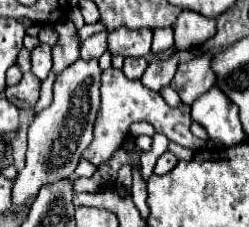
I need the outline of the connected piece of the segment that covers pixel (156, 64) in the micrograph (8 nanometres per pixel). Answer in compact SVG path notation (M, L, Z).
M177 56L165 60L165 62L153 60L153 62L147 66L145 74L141 76L143 86L147 86L147 88L153 90L153 92L159 92L161 88L169 86L169 82L171 82L171 78L173 78L173 74L175 74L175 70L177 70L177 64L179 64L179 58L177 58Z

